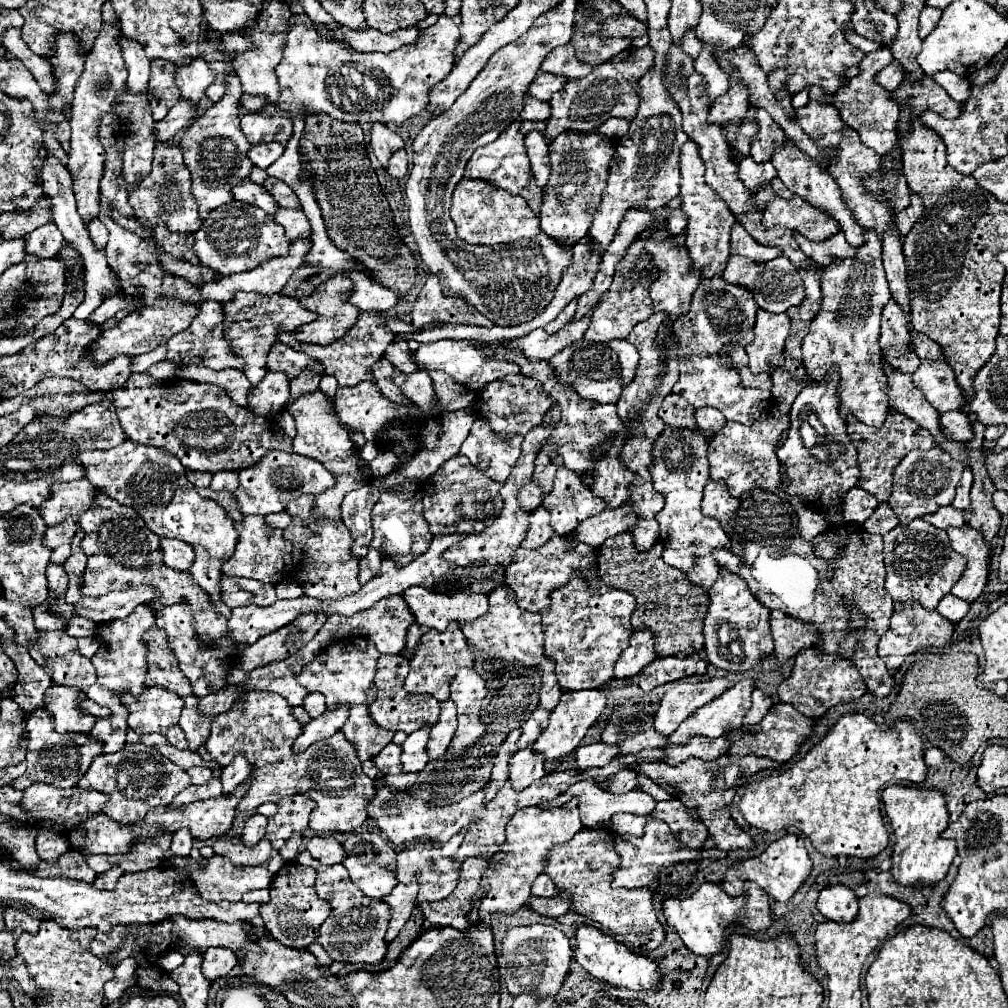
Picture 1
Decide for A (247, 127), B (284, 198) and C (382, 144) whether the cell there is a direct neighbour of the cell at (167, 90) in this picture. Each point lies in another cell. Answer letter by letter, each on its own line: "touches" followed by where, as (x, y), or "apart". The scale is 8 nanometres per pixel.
A: apart
B: apart
C: apart

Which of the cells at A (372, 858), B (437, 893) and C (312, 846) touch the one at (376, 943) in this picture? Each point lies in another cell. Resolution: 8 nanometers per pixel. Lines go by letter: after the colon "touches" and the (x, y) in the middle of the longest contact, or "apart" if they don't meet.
A: touches (355, 884)
B: apart
C: touches (320, 861)

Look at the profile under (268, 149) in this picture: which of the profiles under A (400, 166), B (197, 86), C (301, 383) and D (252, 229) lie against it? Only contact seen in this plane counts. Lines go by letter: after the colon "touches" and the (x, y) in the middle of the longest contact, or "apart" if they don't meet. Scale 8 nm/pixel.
A: apart
B: apart
C: apart
D: apart

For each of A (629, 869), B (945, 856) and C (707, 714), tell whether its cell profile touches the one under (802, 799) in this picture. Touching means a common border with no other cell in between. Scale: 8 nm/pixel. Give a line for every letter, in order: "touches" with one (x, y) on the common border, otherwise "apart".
A: apart
B: touches (886, 785)
C: apart

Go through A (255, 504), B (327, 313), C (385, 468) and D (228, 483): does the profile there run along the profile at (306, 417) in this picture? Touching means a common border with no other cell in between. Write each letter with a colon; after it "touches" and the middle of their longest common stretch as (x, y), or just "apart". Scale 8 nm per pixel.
A: touches (322, 466)
B: apart
C: touches (371, 470)
D: apart

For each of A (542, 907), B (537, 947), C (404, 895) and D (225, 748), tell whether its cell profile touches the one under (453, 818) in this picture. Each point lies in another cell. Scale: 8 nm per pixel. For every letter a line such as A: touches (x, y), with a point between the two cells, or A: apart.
A: apart
B: apart
C: apart
D: touches (368, 803)

